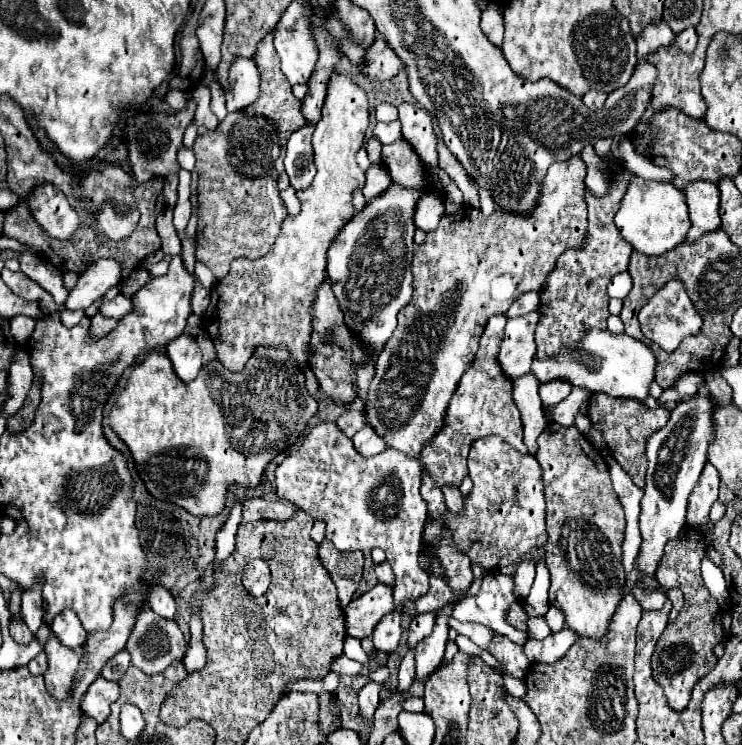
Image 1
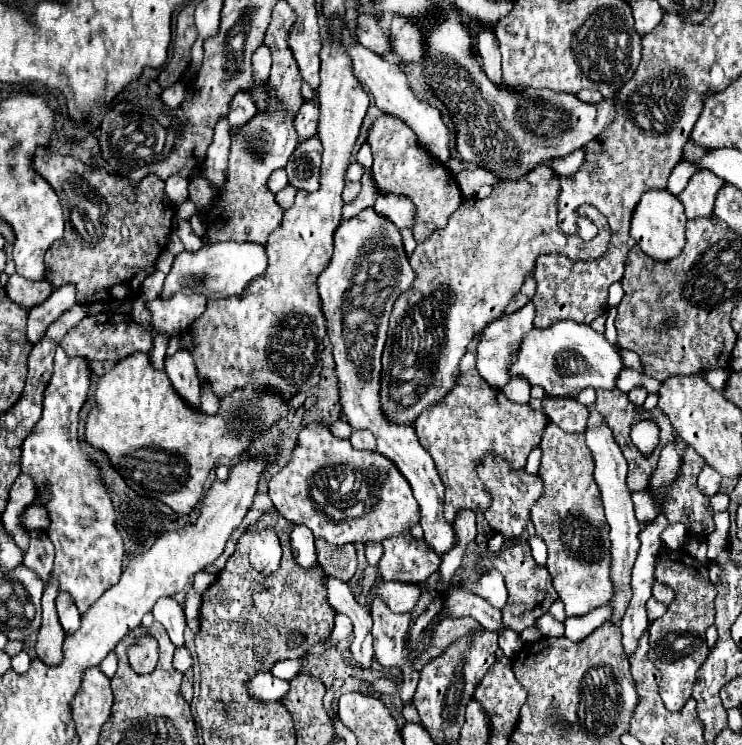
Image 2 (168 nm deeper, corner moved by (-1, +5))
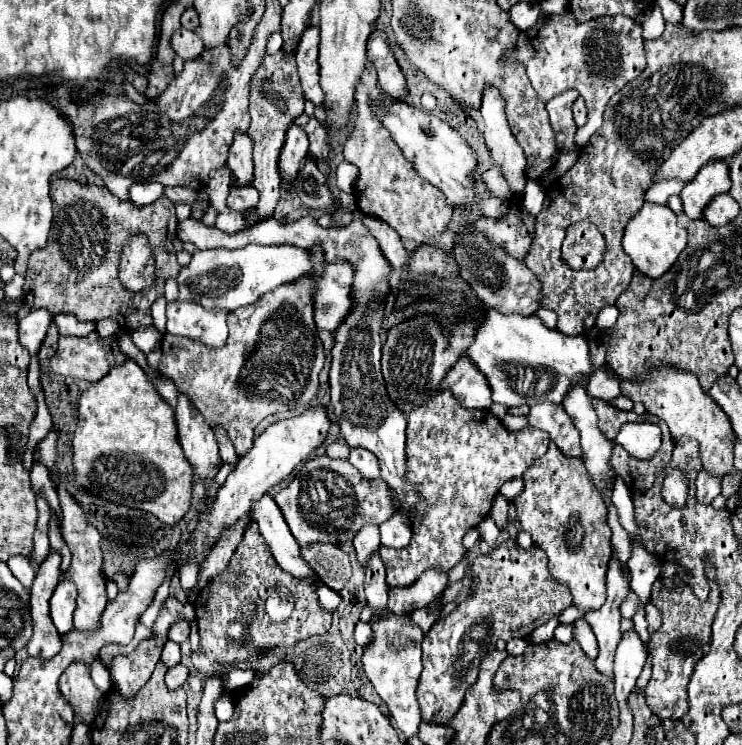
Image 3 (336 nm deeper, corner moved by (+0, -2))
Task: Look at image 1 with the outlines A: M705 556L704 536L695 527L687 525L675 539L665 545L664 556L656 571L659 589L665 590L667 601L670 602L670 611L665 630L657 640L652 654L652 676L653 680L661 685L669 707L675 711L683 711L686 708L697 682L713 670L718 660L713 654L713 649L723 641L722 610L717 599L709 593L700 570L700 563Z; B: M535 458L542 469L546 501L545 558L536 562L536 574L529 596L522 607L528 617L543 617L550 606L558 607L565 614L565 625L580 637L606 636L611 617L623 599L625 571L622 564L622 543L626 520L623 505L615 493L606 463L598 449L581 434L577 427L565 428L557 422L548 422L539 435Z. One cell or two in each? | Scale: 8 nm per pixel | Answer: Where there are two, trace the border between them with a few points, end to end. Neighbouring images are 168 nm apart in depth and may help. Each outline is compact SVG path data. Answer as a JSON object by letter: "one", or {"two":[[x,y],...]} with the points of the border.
{"A":{"two":[[664,589],[676,587],[682,593],[683,598],[682,606],[675,618],[668,622]]},"B":{"two":[[545,558],[545,564],[549,572],[547,600],[550,605]]}}

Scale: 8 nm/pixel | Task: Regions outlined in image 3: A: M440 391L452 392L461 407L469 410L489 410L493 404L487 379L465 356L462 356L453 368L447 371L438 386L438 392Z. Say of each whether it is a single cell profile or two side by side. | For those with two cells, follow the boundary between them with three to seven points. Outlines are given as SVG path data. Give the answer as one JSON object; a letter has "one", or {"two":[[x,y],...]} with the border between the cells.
{"A":"one"}

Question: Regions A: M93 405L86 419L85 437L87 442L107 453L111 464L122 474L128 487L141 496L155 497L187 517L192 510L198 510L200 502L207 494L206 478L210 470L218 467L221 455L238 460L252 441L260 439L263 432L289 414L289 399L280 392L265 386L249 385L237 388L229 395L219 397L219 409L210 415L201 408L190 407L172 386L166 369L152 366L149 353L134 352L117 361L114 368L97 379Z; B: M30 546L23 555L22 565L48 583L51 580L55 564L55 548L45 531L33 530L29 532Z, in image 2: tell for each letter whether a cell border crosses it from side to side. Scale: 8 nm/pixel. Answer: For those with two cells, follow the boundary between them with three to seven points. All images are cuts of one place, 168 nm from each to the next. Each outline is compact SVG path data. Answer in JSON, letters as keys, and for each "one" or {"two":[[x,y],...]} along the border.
{"A":"one","B":"one"}

